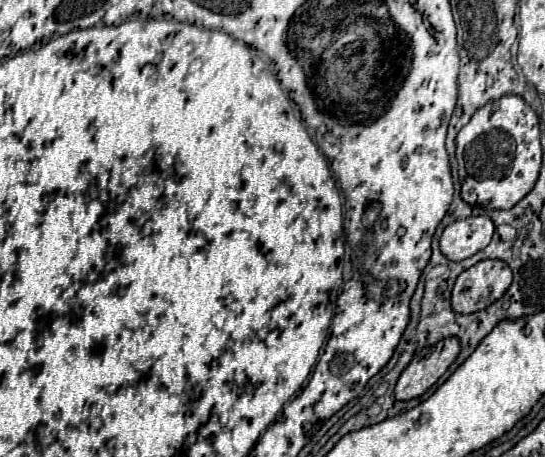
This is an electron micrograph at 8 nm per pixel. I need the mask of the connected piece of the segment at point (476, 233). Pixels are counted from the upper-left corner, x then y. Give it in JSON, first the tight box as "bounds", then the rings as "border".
{"bounds":[439,215,495,261],"border":[[[477,215],[469,219],[459,219],[443,229],[439,239],[441,253],[449,261],[463,261],[487,247],[493,231],[495,225],[489,217]]]}

